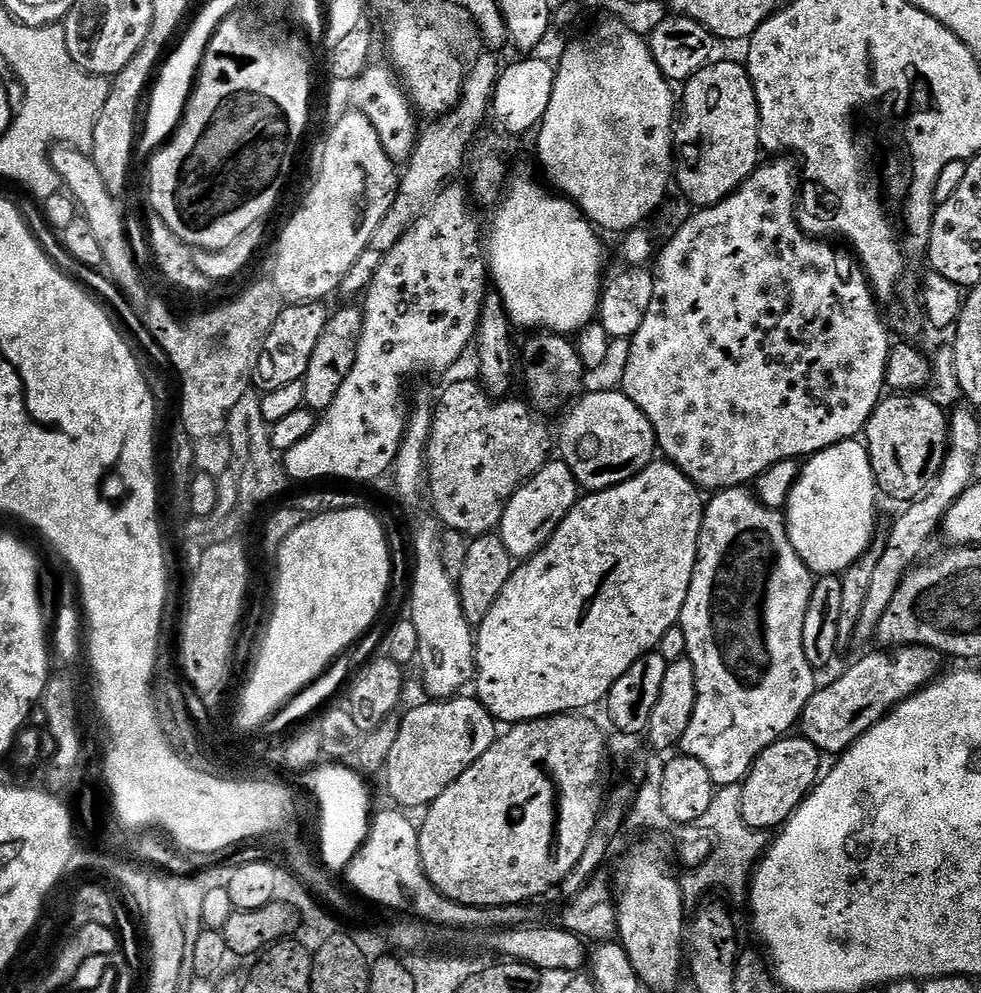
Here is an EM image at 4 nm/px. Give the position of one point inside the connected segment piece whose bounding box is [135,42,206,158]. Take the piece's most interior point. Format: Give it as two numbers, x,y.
171,100

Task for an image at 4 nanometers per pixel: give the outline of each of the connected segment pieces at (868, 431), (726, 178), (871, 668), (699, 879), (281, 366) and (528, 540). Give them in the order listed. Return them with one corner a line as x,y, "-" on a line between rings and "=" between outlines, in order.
888,394
870,414
862,433
876,475
876,487
892,500
920,499
942,470
948,453
949,413
926,394
=
717,60
715,62
709,62
704,68
698,70
697,73
682,84
684,100
682,96
682,107
678,112
678,123
674,128
674,184
675,187
680,187
681,194
693,204
691,207
696,210
714,206
718,202
726,199
731,192
738,190
742,186
742,182
746,182
746,178
752,176
762,160
758,98
754,94
754,86
752,85
752,79
748,77
747,67
743,63
735,64
732,60
720,60
717,64
716,62
=
893,648
879,650
856,660
833,684
817,687
806,702
798,725
799,735
814,742
821,753
839,754
845,752
870,726
887,716
897,704
909,700
915,692
932,683
941,675
941,653
932,648
=
740,784
719,787
706,814
698,822
699,827
712,832
716,837
716,844
714,840
706,859
687,869
688,872
679,877
685,913
695,913
701,905
702,894
716,888
726,891
731,907
741,906
742,908
747,905
751,876
761,856
767,851
772,836
767,829
756,829
746,825
746,820
742,818
741,800
=
320,302
288,304
280,311
278,322
274,322
268,332
264,349
256,363
254,384
261,393
273,392
303,381
306,366
310,366
310,357
314,355
314,346
318,346
318,338
322,338
322,330
326,330
330,312
324,307
=
556,458
544,465
538,474
534,474
523,486
510,498
506,510
500,519
498,535
501,542
510,550
513,561
523,562
528,560
544,547
558,530
560,523
570,514
572,507
576,505
578,499
578,485
570,466
564,464
563,459

